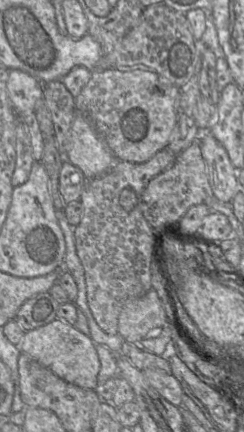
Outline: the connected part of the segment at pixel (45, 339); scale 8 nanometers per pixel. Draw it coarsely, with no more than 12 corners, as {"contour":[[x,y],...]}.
{"contour":[[56,318],[26,331],[22,353],[95,390],[95,342]]}

